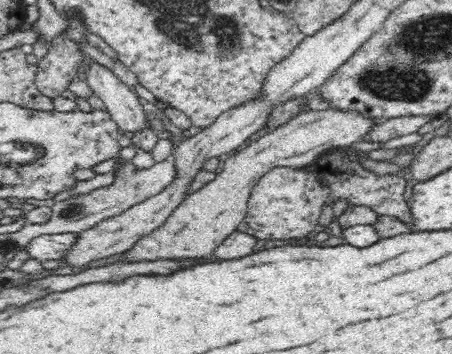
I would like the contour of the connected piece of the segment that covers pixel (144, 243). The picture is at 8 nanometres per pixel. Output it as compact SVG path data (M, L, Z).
M336 109L306 111L290 117L284 124L269 133L262 134L240 152L230 154L223 171L216 178L186 196L168 215L168 218L150 234L137 240L136 244L118 258L120 263L153 262L160 260L184 260L202 258L218 248L242 222L247 209L251 188L260 176L276 166L301 168L312 165L325 152L338 146L347 147L361 140L361 136L378 120L366 118L355 112Z

